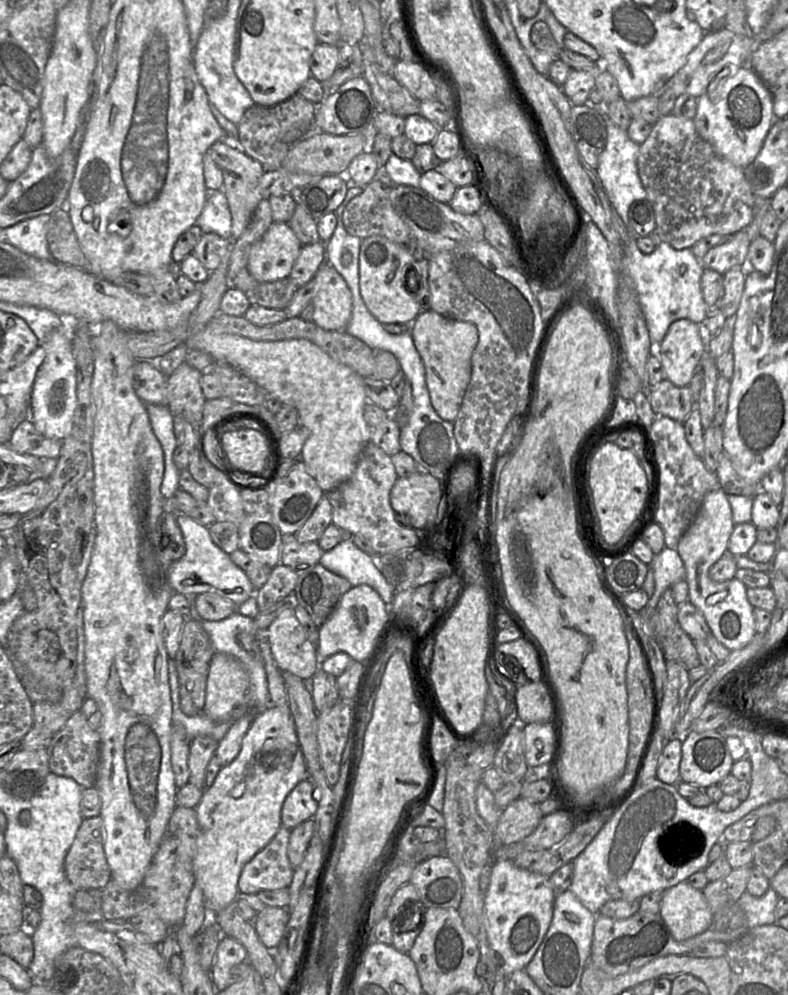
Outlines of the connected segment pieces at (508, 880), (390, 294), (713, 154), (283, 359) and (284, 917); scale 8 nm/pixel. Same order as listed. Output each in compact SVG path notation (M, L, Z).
M494 860L484 911L488 943L500 956L505 977L525 969L532 960L552 921L554 900L549 877L521 869L512 860Z
M374 235L362 240L359 252L359 287L361 297L370 313L382 324L406 323L420 313L420 305L408 292L407 274L414 270L411 280L418 284L416 260L407 245Z
M673 113L660 117L658 121L653 124L648 138L640 145L638 173L642 185L646 190L647 198L653 207L656 225L663 230L666 241L675 249L691 248L697 241L712 234L733 235L740 230L746 229L753 219L755 196L744 176L743 169L720 156L710 143L702 139L696 130L693 119L678 117Z
M204 327L193 332L185 344L189 349L208 353L214 361L231 365L262 387L270 397L297 409L299 426L309 430L300 459L325 493L334 490L352 476L363 449L371 442L371 427L364 419L364 405L368 399L363 377L358 372L333 359L307 339L256 341L236 334L214 333Z
M265 907L256 915L253 924L262 944L267 949L274 950L284 935L288 921L287 908Z

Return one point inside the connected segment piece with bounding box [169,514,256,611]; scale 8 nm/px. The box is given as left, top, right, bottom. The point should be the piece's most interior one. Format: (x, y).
(204, 568)

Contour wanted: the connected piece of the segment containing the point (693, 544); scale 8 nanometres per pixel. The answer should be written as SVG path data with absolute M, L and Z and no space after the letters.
M721 488L712 490L704 496L693 522L682 535L676 549L686 569L688 601L702 612L710 632L730 651L743 648L756 633L754 607L747 599L747 587L736 578L715 582L709 577L711 566L727 552L734 526L727 494Z

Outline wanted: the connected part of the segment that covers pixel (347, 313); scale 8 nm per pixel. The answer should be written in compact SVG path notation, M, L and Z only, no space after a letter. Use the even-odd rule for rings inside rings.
M325 262L315 274L313 322L325 330L345 331L352 316L352 293L339 272Z

